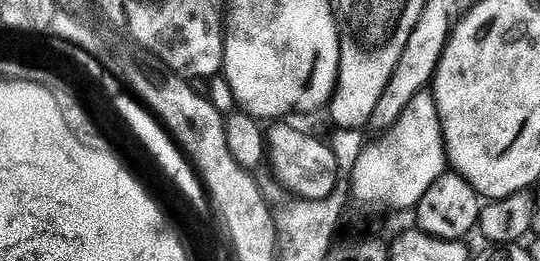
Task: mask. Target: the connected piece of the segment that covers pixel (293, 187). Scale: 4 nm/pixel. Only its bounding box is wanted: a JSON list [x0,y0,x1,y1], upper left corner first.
[266,123,341,201]

